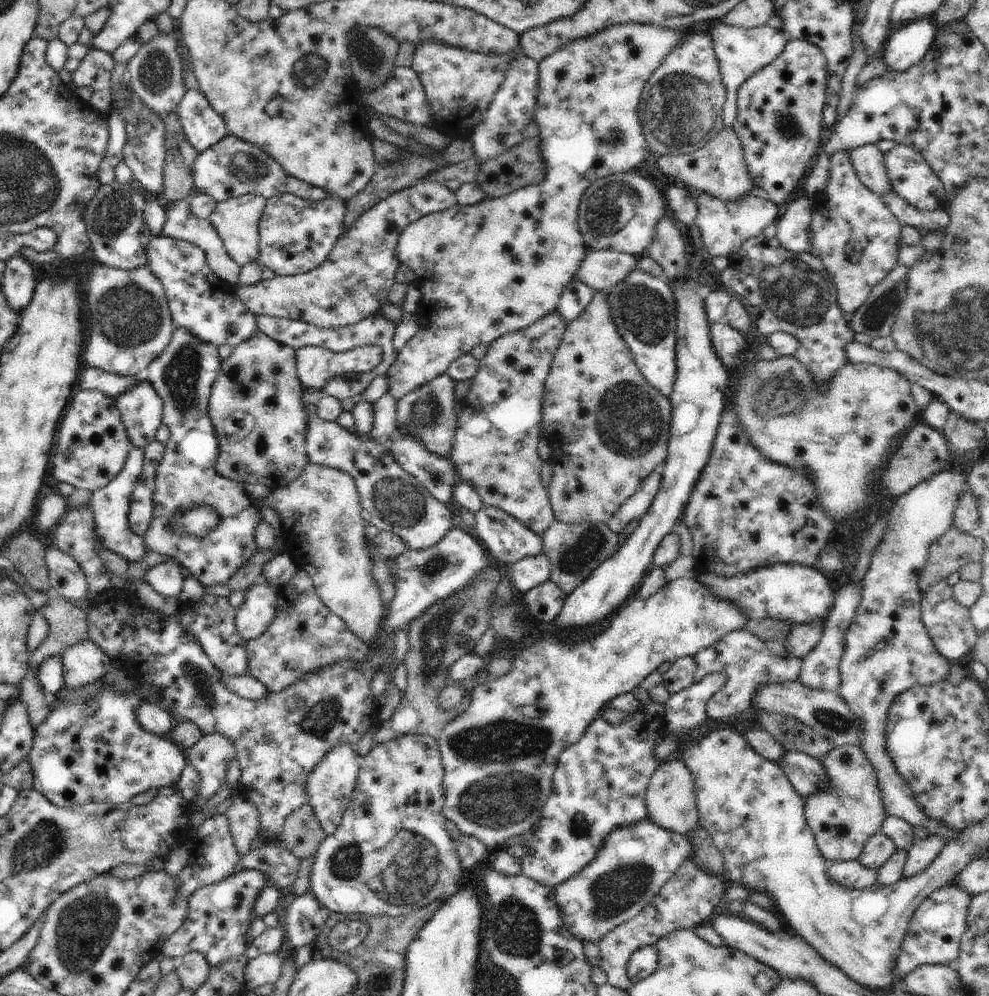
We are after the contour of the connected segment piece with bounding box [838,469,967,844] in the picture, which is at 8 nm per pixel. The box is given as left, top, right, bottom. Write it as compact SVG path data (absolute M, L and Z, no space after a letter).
M947 469L937 473L899 497L896 500L896 506L890 510L890 513L885 514L888 516L888 528L886 528L884 538L876 547L872 556L872 564L870 564L870 568L861 582L863 599L856 610L850 627L845 631L845 646L839 663L841 686L838 693L854 712L854 715L859 717L862 724L864 734L858 746L862 748L871 766L876 770L887 816L893 815L906 820L912 827L924 828L928 830L929 834L940 836L946 844L959 838L961 831L951 829L947 825L927 817L923 807L916 800L914 792L898 773L896 765L886 751L885 729L890 706L902 692L909 690L914 684L934 685L944 681L949 676L952 662L938 653L921 620L919 603L922 599L922 593L919 590L918 582L921 573L926 570L931 545L940 539L954 523L955 511L966 486L966 476L966 473L960 472L960 470Z

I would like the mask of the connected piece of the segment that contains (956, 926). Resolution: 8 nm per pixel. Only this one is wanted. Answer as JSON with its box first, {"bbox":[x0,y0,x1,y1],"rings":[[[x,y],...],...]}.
{"bbox":[893,884,972,980],"rings":[[[949,884],[930,894],[930,897],[918,906],[909,921],[906,937],[896,958],[893,973],[896,979],[903,980],[920,966],[949,966],[959,958],[959,945],[966,931],[967,913],[972,900],[972,896],[965,889]]]}

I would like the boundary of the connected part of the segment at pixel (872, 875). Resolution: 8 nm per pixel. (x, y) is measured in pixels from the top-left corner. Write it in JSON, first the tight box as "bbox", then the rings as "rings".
{"bbox":[828,859,879,893],"rings":[[[857,859],[829,864],[828,877],[851,893],[856,889],[869,889],[877,884],[879,872],[863,866]]]}

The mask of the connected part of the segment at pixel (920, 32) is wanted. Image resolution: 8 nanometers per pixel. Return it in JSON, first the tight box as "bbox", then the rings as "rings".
{"bbox":[882,19,937,72],"rings":[[[925,19],[908,22],[891,32],[882,53],[887,70],[905,72],[920,62],[937,32],[937,28]]]}

